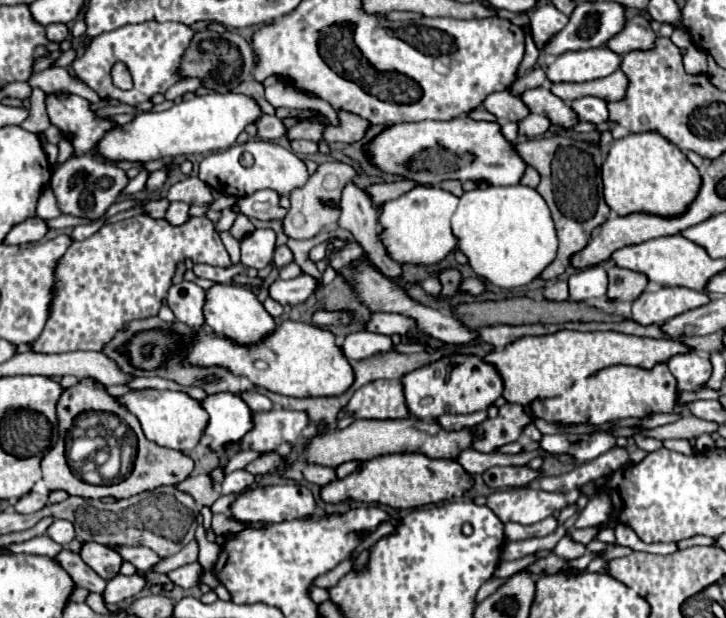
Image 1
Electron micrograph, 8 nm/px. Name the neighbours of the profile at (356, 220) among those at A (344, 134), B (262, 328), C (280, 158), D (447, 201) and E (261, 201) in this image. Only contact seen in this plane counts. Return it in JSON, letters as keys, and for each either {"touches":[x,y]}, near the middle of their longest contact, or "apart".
{"A":"apart","B":"apart","C":"apart","D":{"touches":[384,244]},"E":"apart"}

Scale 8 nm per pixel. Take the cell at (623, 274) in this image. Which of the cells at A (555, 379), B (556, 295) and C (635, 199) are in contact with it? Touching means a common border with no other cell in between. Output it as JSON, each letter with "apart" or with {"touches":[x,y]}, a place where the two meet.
{"A":"apart","B":"apart","C":"apart"}

